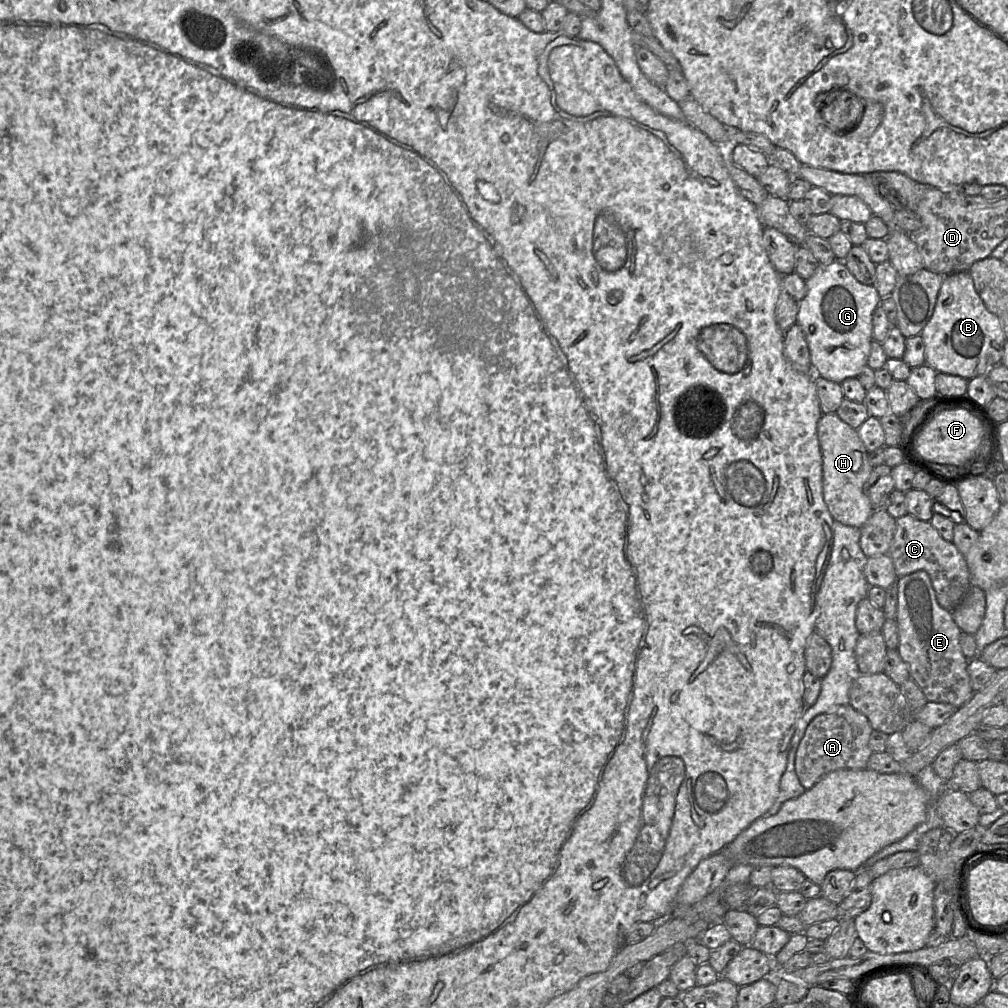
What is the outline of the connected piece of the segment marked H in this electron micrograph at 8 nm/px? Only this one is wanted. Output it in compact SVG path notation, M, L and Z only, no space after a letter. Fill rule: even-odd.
M823 413L817 424L817 436L822 452L823 498L833 519L842 524L862 528L873 513L865 493L865 484L873 470L868 451L857 430L834 413Z

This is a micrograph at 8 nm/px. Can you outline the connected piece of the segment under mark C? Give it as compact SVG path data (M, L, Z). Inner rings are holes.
M906 514L896 519L896 530L888 555L891 557L897 577L917 571L925 571L942 608L953 612L971 587L971 575L965 556L952 543L944 540L929 521L922 521Z

